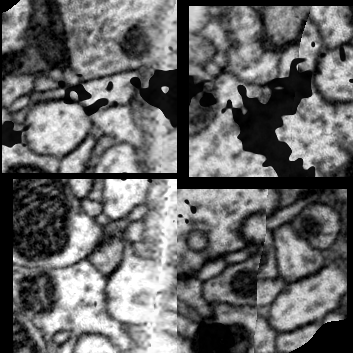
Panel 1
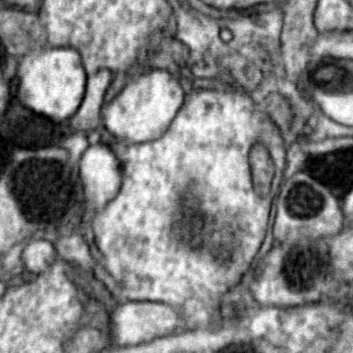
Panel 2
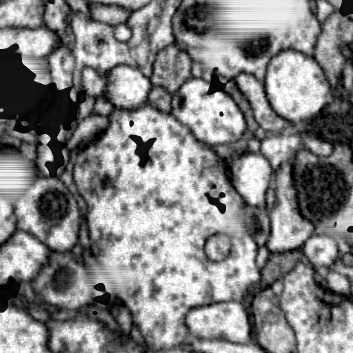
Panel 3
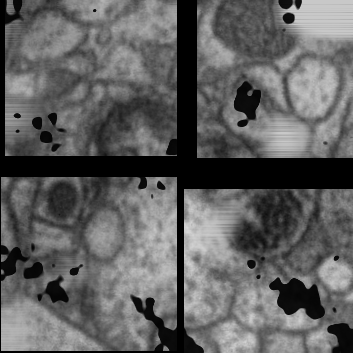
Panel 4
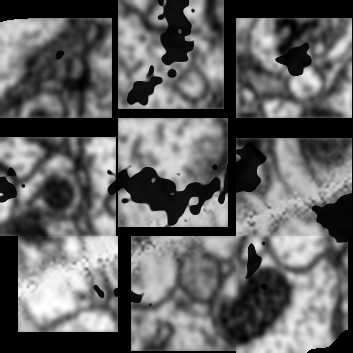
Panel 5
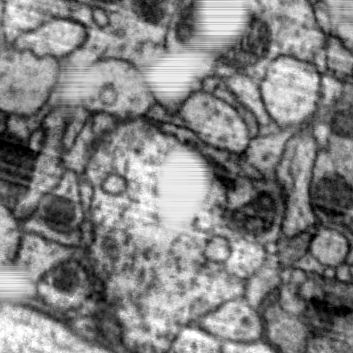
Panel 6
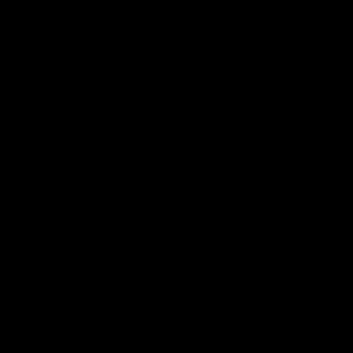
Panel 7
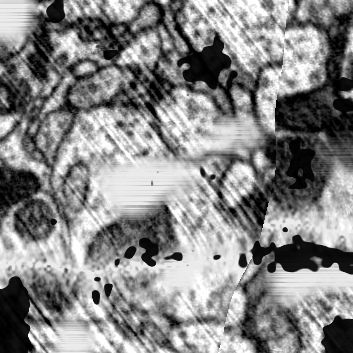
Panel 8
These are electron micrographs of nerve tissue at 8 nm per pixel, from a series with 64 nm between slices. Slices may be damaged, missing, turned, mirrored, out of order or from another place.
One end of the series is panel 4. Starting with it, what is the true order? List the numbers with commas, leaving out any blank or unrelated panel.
4, 1, 6, 5, 3, 2, 8

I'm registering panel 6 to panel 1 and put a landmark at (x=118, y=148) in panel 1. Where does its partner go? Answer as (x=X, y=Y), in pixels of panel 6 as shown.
(x=244, y=141)

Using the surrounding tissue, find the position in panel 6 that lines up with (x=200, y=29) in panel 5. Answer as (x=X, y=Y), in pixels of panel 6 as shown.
(x=240, y=299)

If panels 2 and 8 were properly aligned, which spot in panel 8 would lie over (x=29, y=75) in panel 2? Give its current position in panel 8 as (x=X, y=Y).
(x=314, y=56)

